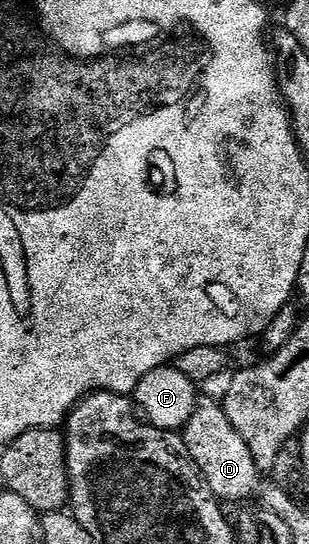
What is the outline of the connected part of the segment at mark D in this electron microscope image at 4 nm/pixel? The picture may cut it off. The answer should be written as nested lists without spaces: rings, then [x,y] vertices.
[[[202,398],[197,408],[191,413],[191,419],[185,423],[183,438],[187,445],[187,453],[200,469],[201,476],[207,481],[218,500],[231,499],[237,503],[240,499],[249,499],[261,491],[262,468],[258,467],[255,457],[251,457],[251,449],[247,449],[247,441],[239,437],[235,425],[227,417],[224,406],[220,402]]]

